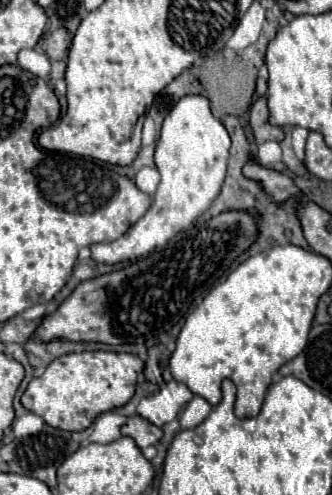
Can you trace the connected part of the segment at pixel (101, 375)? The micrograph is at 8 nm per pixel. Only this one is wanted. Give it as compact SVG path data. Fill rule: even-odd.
M84 351L54 359L42 377L34 377L22 395L22 405L40 415L50 427L64 431L84 431L92 421L106 411L126 405L138 383L144 361L138 355L114 351Z

